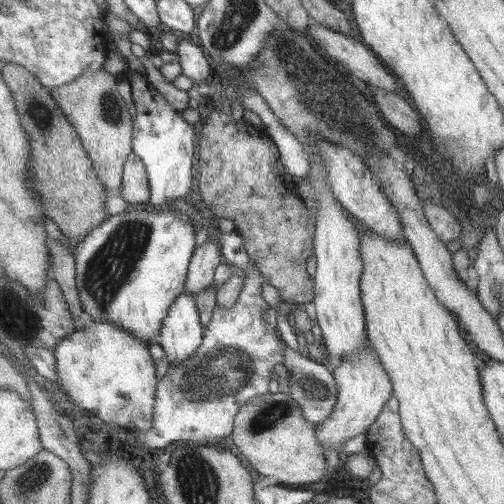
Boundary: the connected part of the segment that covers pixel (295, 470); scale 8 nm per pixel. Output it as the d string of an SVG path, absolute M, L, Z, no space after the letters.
M279 392L279 394L267 394L251 400L237 416L233 444L239 448L239 452L251 462L251 466L261 476L275 476L279 484L307 484L315 480L319 482L321 478L329 476L325 454L323 454L325 448L317 438L317 426L305 418L301 404L291 394Z

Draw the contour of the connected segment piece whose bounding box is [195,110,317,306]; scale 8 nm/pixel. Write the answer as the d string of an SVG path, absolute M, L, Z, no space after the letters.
M213 110L201 128L195 176L211 216L233 220L235 230L245 240L249 256L257 262L263 276L281 290L285 304L313 304L317 280L309 276L307 260L317 252L317 214L297 194L299 184L285 170L277 142L253 124L239 122L229 112Z

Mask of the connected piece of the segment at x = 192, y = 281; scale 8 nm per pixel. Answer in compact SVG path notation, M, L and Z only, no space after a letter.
M205 242L199 246L191 260L189 280L187 280L187 294L201 294L207 288L215 286L217 268L225 262L225 256L221 254L219 242Z

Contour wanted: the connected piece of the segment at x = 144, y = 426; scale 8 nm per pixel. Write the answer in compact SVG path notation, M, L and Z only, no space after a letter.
M89 322L53 348L61 374L61 388L71 398L77 414L95 412L117 432L153 430L157 406L157 368L149 354L149 342L139 340L125 328L107 322Z

